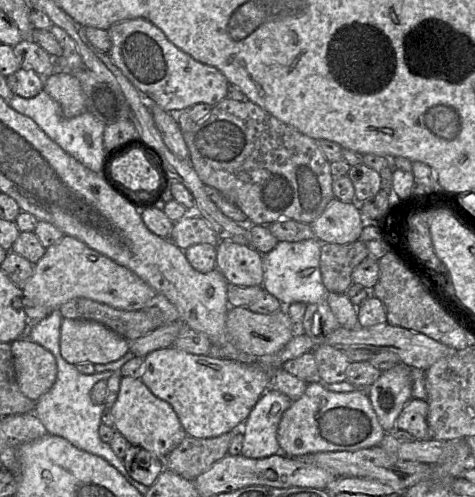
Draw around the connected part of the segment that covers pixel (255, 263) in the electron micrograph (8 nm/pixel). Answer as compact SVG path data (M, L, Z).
M220 240L217 245L216 268L229 284L262 286L263 255L249 245Z

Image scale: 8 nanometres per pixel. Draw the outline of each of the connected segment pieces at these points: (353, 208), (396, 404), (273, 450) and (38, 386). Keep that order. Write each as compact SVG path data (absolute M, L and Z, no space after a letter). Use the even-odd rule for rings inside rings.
M334 198L310 226L321 243L348 244L359 240L366 222L356 202Z
M400 362L381 372L379 378L367 389L367 394L378 421L386 432L395 429L395 422L412 399L412 368Z
M269 388L264 392L241 427L244 438L240 455L257 459L281 452L277 440L277 430L283 413L291 403L292 400L287 395L277 390Z
M29 338L13 341L11 352L20 391L30 400L37 401L56 381L57 363L54 355Z

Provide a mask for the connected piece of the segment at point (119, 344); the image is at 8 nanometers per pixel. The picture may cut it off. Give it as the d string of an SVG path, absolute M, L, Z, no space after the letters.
M63 318L60 353L70 364L107 364L126 355L130 341L91 320Z

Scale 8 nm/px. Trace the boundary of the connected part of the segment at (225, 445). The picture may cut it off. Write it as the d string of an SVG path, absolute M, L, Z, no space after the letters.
M228 432L214 438L195 438L187 435L182 442L172 449L165 458L161 458L164 467L181 477L193 481L197 476L211 468L211 466L226 456L235 432Z

